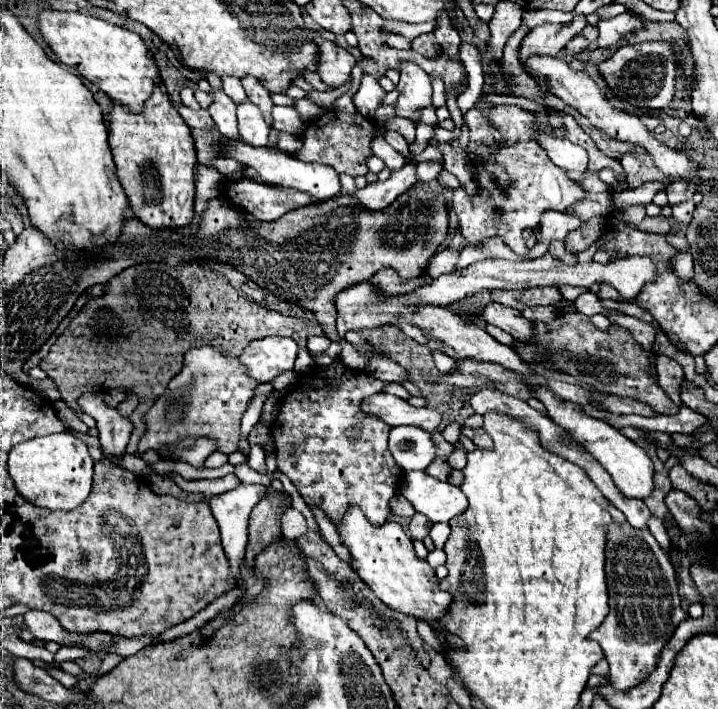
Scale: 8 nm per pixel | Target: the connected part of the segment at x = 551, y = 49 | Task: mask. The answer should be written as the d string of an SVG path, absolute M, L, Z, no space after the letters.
M585 15L575 17L571 23L565 25L541 25L527 33L519 49L519 61L525 65L529 57L543 55L543 57L557 57L561 49L583 31Z

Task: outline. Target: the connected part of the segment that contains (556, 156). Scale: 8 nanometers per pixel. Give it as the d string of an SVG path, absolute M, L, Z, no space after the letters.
M549 133L537 135L537 143L545 149L551 161L565 171L587 171L587 151L569 139L555 139Z

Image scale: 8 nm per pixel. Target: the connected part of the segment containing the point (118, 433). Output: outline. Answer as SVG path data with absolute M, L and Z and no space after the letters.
M95 393L81 395L77 403L87 415L91 415L97 421L101 453L105 457L123 457L131 433L131 423L125 417L121 417L117 409L103 405L103 399Z

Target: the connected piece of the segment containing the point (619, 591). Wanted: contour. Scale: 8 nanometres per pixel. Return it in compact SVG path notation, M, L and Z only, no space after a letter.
M627 521L609 523L605 545L605 577L609 589L609 615L591 633L599 641L609 661L611 685L619 691L645 681L655 669L661 649L671 639L675 627L689 619L679 605L677 581L667 553L659 547L649 529L633 529Z

